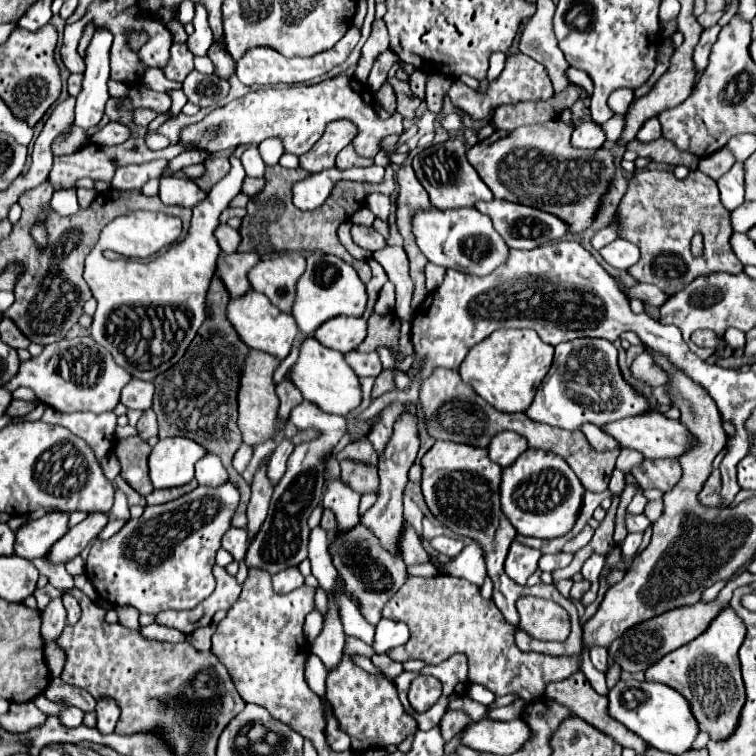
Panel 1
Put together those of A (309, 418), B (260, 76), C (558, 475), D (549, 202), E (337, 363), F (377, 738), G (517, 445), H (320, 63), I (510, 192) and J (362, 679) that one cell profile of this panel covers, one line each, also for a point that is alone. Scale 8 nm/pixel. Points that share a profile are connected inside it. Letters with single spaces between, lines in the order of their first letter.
A
B H
C
D I
E
F J
G

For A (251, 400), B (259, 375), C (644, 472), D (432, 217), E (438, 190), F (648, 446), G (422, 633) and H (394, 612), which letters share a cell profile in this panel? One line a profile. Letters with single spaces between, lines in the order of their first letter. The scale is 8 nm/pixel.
A B
C
D
E
F
G H

